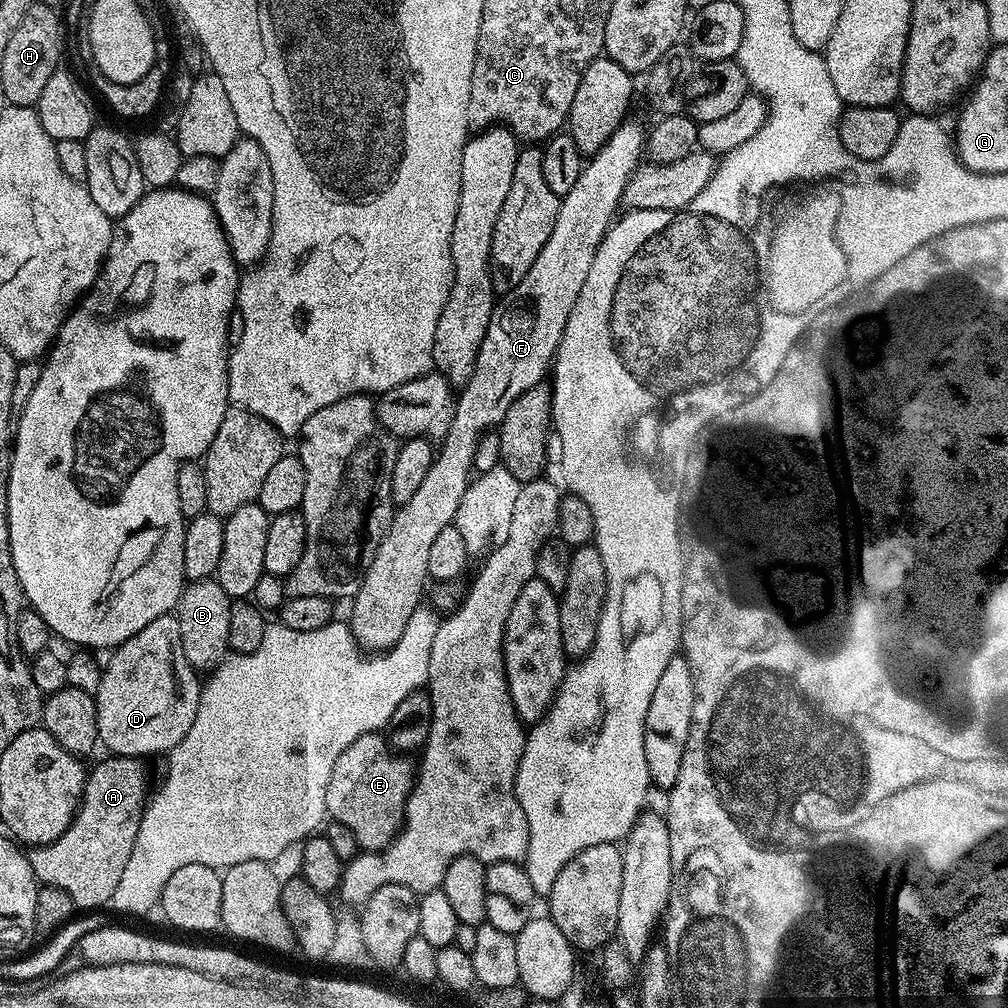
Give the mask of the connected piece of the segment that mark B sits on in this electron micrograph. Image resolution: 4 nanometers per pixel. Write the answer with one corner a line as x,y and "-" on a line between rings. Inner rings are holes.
215,578
207,580
193,580
185,587
183,594
180,595
180,601
174,605
174,615
178,622
178,630
182,638
182,654
186,654
186,662
197,670
211,670
229,655
228,634
230,632
230,606
233,597
222,590
222,586

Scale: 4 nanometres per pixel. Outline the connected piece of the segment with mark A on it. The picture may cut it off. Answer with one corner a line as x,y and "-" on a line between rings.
109,755
108,760
100,760
93,768
87,773
84,782
84,794
80,797
80,807
76,810
76,816
72,819
72,824
66,829
62,835
52,844
41,844
33,847
30,852
30,859
32,861
32,869
36,875
37,881
41,885
49,888
61,888
66,890
66,894
70,894
73,905
77,909
80,908
100,908
109,903
114,894
114,890
118,887
118,882
122,879
122,870
126,870
126,862
130,859
130,850
134,850
134,838
138,838
138,826
140,825
140,817
142,809
146,804
146,797
148,792
148,772
144,769
145,761
134,756
114,756

